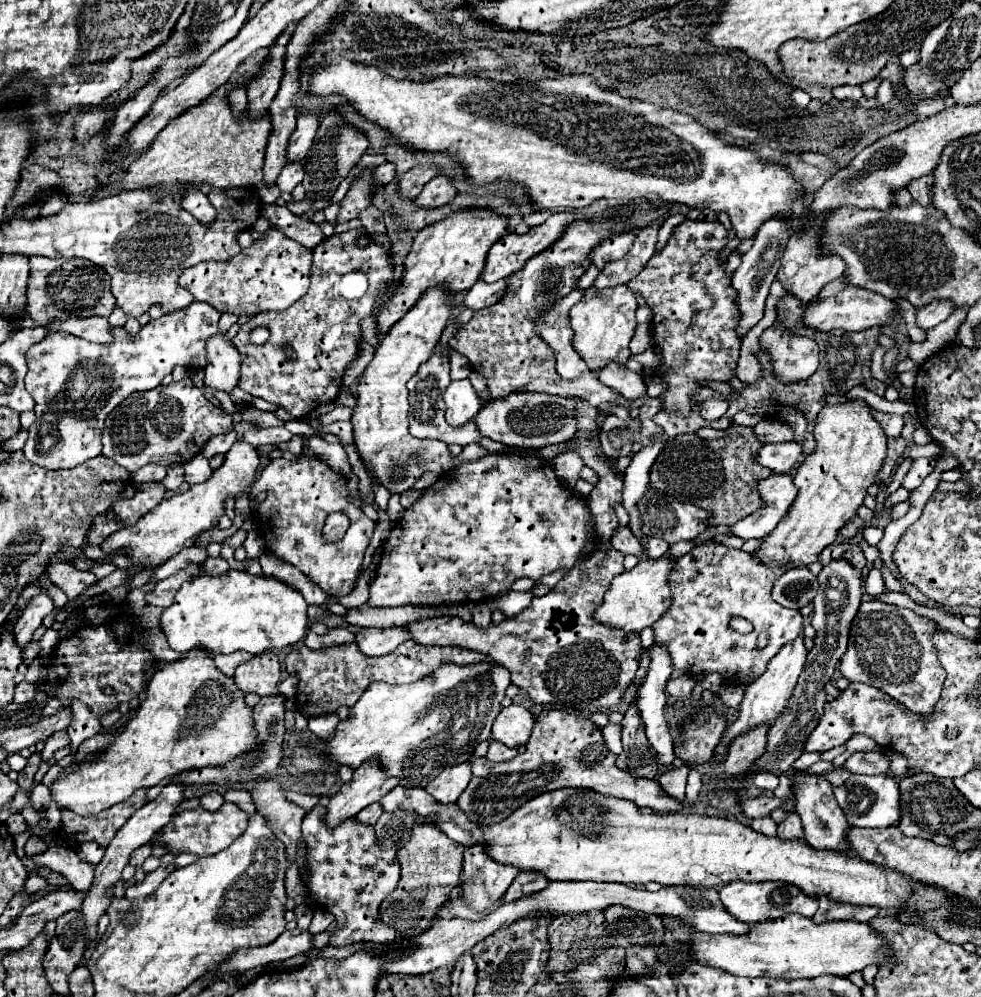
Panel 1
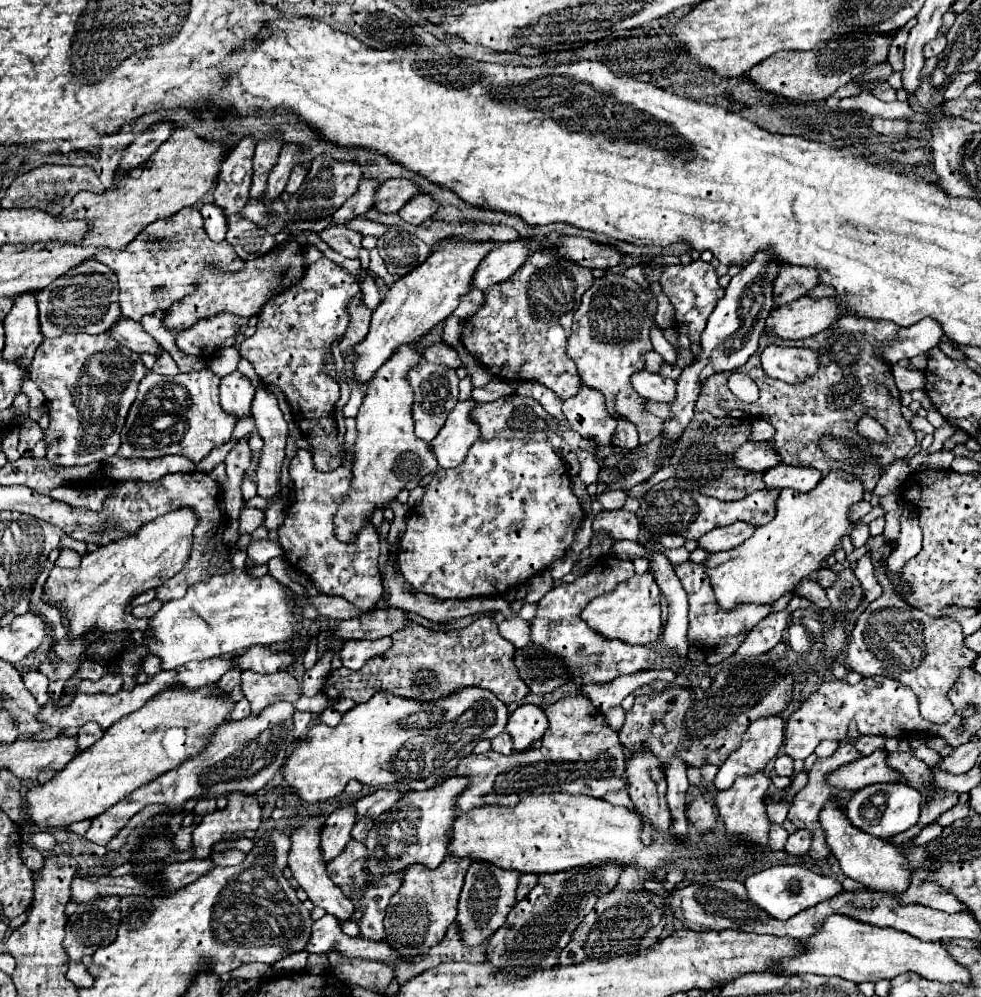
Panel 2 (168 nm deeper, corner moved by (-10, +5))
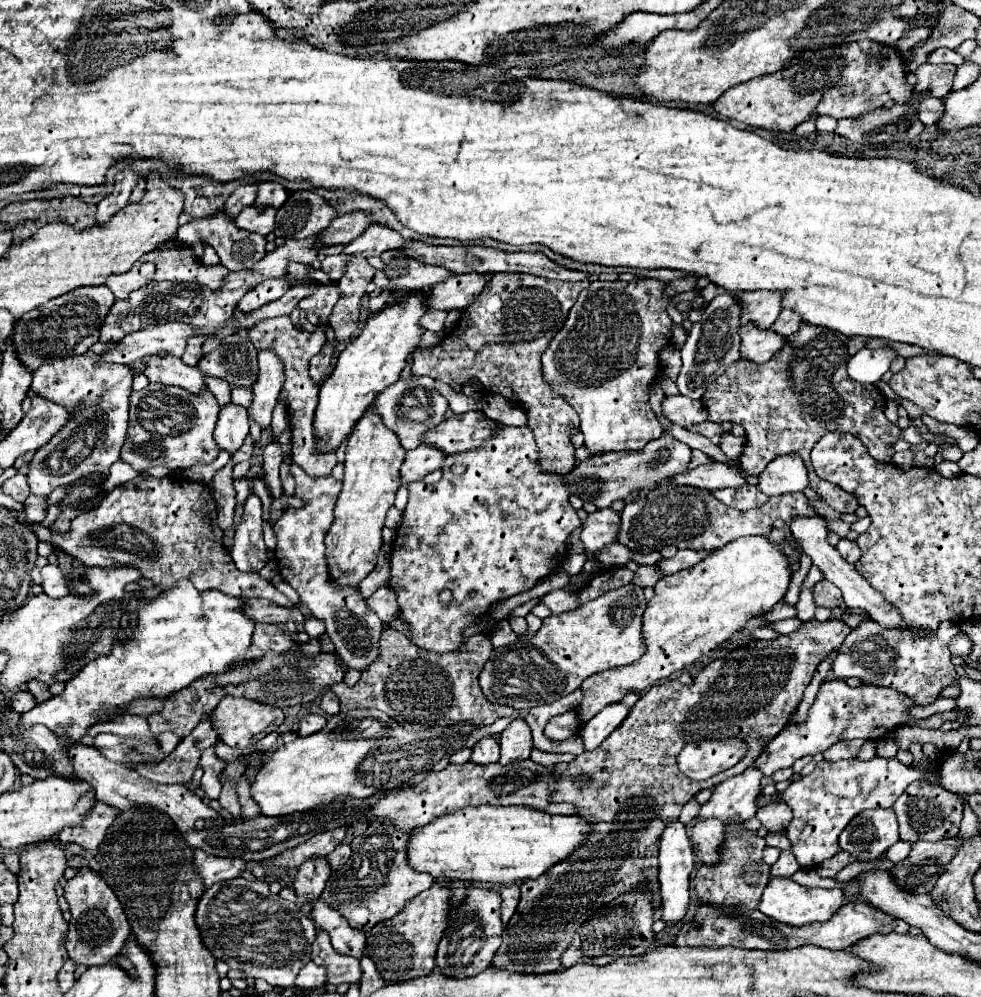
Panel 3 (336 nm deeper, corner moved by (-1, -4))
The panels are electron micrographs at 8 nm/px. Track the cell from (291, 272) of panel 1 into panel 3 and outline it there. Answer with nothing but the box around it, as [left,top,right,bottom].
[104,322,202,364]

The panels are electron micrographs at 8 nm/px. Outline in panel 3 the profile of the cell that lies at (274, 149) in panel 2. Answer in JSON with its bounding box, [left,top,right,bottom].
[224,182,258,218]

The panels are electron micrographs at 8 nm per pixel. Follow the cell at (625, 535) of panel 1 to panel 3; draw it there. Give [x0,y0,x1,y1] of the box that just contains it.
[580,508,620,560]

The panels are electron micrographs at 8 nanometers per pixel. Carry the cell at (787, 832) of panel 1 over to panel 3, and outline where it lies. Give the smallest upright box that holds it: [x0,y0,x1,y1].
[772,850,798,878]

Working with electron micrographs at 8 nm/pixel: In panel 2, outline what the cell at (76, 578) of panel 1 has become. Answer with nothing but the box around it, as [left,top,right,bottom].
[55,549,81,567]

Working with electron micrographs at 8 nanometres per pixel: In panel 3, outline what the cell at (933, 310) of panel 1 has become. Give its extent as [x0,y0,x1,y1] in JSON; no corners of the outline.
[848,346,898,384]

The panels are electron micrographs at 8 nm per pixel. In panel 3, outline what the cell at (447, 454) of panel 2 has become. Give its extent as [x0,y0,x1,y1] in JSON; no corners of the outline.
[400,444,446,484]

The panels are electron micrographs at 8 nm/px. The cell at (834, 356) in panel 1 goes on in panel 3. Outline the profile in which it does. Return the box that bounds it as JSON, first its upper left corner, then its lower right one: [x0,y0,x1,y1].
[702,324,900,512]

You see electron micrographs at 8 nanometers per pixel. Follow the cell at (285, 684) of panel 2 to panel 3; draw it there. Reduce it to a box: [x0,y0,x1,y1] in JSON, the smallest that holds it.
[212,696,284,748]

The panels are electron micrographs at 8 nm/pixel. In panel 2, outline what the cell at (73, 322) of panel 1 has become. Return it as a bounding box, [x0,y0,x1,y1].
[109,319,161,357]

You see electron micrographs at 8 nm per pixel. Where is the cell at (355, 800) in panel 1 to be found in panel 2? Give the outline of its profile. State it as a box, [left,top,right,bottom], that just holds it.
[319,805,355,863]

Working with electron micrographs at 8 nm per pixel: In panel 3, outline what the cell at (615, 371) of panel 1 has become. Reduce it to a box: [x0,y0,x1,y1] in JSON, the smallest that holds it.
[662,396,706,426]

